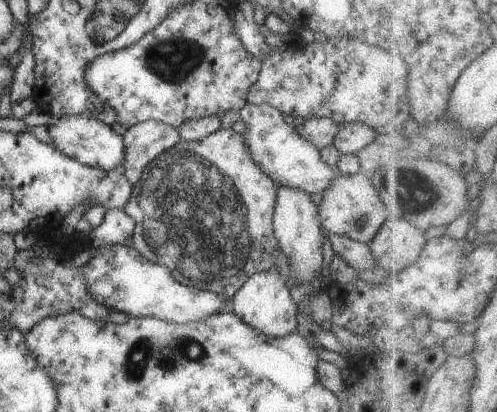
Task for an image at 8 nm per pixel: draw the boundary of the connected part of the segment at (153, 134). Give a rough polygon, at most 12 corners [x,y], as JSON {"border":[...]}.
{"border":[[155,120],[122,135],[124,176],[133,186],[143,170],[180,138],[177,128]]}

